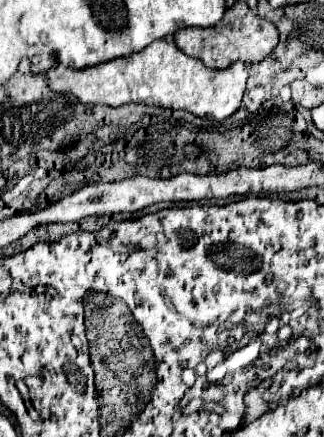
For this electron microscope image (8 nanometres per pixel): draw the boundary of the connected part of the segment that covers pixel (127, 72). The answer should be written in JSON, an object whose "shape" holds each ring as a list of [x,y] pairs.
{"shape":[[[161,39],[143,49],[141,53],[133,53],[133,57],[123,57],[119,61],[109,61],[105,65],[97,65],[95,69],[83,69],[77,73],[75,69],[57,67],[47,73],[49,87],[57,93],[73,93],[79,101],[87,105],[107,105],[119,107],[125,103],[143,103],[171,109],[185,109],[197,117],[225,119],[233,115],[243,99],[247,85],[249,69],[245,63],[233,63],[225,71],[207,69],[199,59],[185,55],[173,39]]]}

